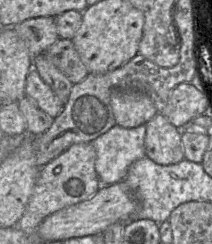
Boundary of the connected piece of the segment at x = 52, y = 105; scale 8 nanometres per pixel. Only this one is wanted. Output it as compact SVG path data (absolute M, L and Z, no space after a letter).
M33 68L26 78L25 95L53 119L63 111L66 103L53 92Z

